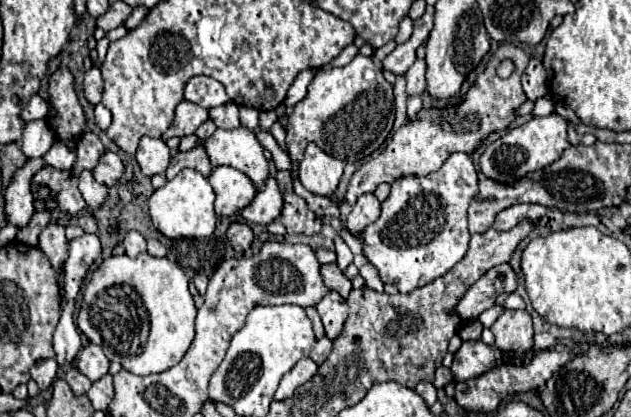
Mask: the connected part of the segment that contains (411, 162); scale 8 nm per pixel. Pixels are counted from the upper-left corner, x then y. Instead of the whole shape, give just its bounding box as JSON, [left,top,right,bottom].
[346,43,528,205]

